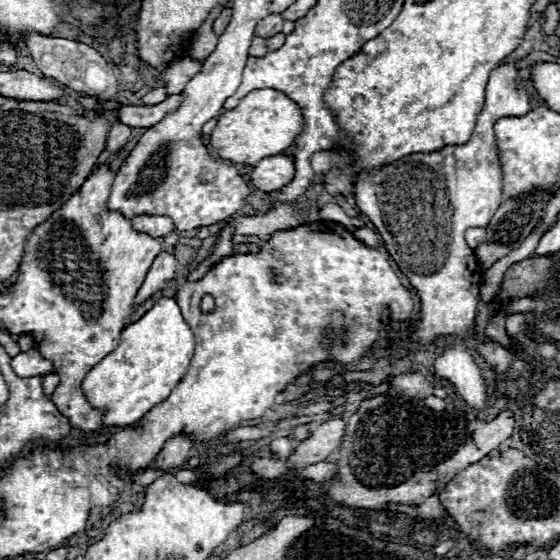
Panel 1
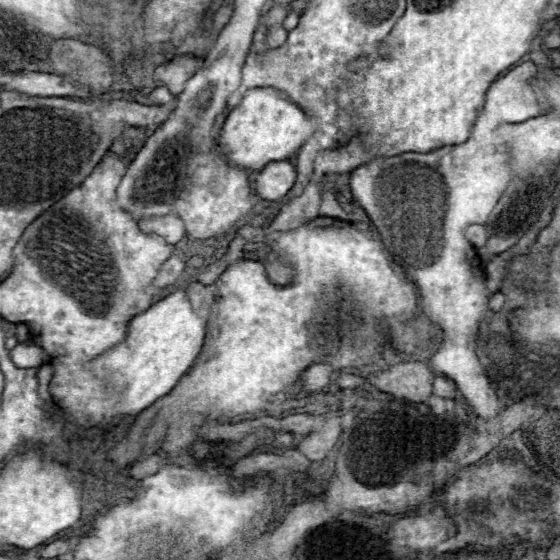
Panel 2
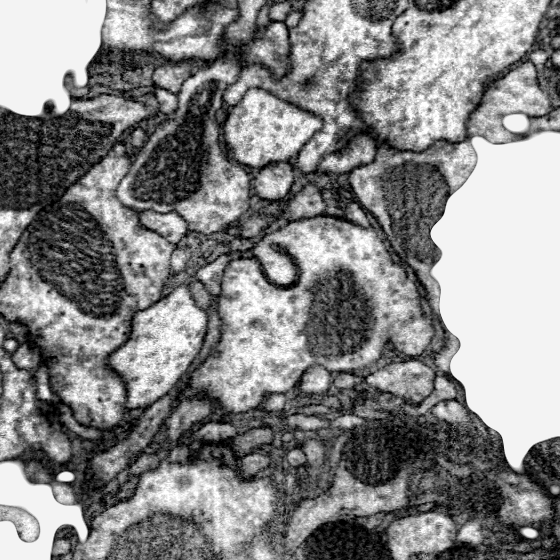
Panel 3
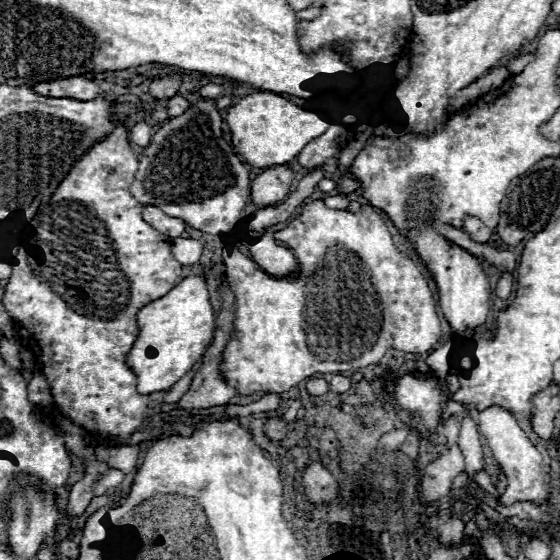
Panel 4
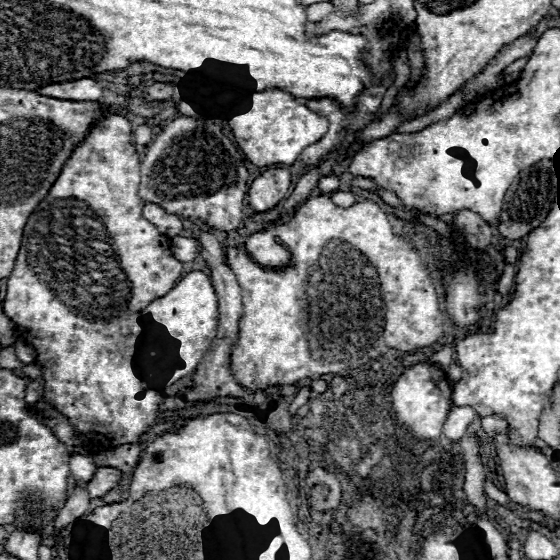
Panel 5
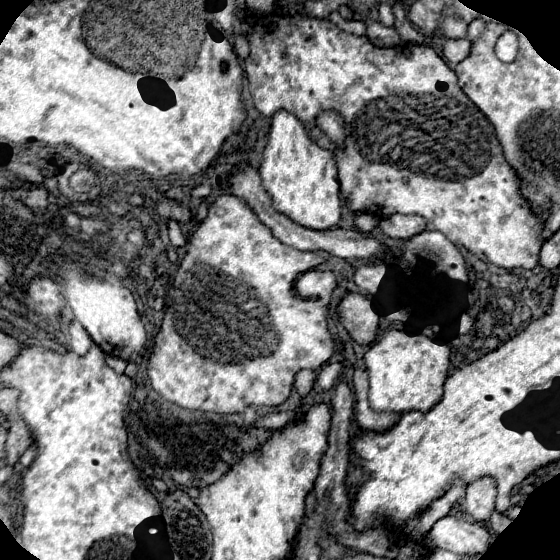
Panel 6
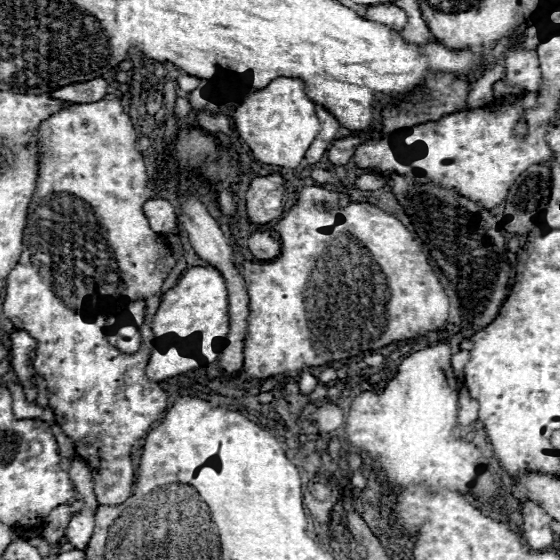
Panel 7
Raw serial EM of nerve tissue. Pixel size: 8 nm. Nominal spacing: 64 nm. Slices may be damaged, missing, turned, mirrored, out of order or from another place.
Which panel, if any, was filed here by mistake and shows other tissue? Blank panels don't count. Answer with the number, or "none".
none

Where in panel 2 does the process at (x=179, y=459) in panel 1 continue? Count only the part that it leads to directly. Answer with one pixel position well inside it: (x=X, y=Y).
(x=181, y=435)

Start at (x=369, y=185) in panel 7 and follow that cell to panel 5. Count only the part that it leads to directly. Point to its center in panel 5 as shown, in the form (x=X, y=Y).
(x=345, y=199)

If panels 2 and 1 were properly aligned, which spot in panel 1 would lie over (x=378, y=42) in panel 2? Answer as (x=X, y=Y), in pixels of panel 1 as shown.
(x=377, y=38)

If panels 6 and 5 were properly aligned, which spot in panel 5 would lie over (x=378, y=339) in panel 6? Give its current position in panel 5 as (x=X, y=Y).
(x=272, y=166)

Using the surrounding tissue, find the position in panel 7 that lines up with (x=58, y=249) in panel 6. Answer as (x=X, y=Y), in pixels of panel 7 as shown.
(x=393, y=472)

